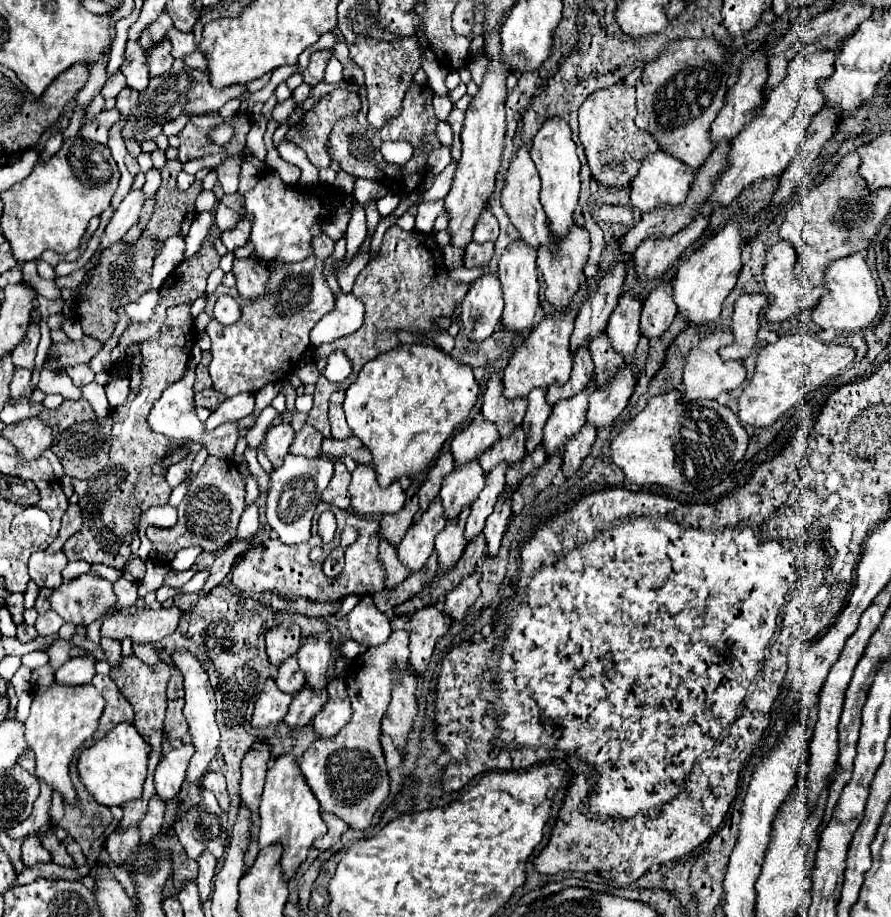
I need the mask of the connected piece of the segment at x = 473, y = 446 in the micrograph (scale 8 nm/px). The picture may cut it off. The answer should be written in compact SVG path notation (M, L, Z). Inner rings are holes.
M477 418L469 422L463 430L459 430L451 442L453 458L459 464L465 464L467 460L479 458L481 452L491 448L491 444L499 438L497 426L493 422L487 422L483 418Z

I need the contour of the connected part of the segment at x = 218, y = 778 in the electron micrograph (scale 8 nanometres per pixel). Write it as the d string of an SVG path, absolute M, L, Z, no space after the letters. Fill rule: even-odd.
M207 772L201 780L201 784L211 790L223 810L229 808L229 794L225 794L225 776L221 772Z

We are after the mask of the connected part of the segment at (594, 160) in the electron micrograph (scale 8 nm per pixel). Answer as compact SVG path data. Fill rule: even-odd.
M619 82L619 84L613 84L609 88L593 92L579 108L579 140L585 146L585 154L587 154L587 162L589 162L593 178L603 186L629 186L631 178L637 176L637 170L639 170L639 164L643 162L643 156L657 150L655 138L651 134L647 134L645 130L639 130L635 126L635 122L633 122L635 112L637 112L635 88L627 86L625 82Z

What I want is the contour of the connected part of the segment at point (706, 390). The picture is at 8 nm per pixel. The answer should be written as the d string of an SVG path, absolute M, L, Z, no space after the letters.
M715 330L707 334L703 340L699 340L697 346L691 348L691 352L685 356L683 366L683 398L682 400L697 400L697 398L717 398L721 392L731 392L733 388L741 386L745 382L745 368L737 360L721 360L717 350L721 346L731 344L733 336L729 330L721 332Z

